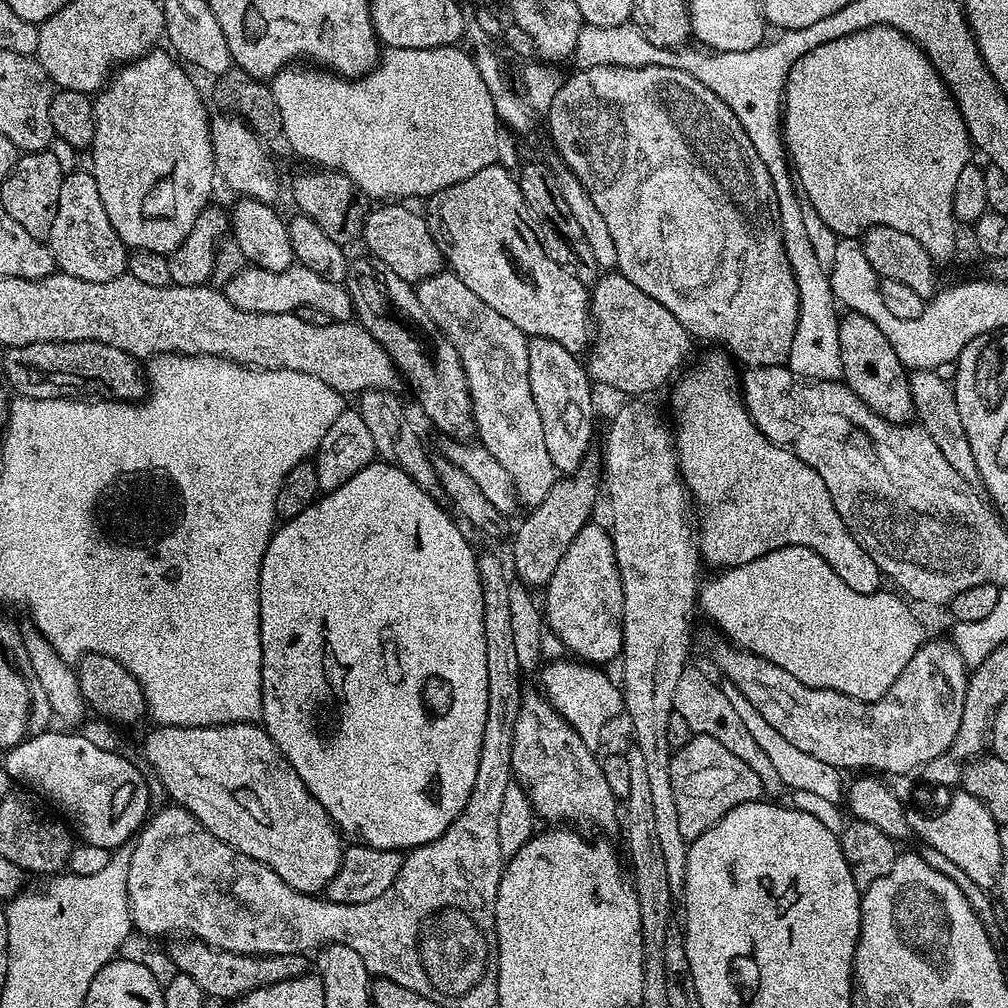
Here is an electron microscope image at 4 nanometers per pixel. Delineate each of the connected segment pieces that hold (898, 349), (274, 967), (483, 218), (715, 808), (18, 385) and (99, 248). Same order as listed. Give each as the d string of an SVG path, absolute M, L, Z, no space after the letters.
M840 238L835 242L837 244L832 248L832 268L830 264L827 273L837 305L844 307L845 304L848 312L857 312L870 318L870 322L874 322L874 326L878 326L878 330L886 334L886 342L894 346L894 354L898 354L905 369L924 370L924 315L918 314L918 318L896 317L887 308L886 302L882 302L881 277L874 270L874 266L870 266L863 243L856 238Z
M176 938L169 944L172 945L167 945L166 951L173 959L178 972L194 978L194 982L198 982L205 997L212 999L213 996L214 999L225 1000L225 1002L237 1000L239 996L250 994L262 986L274 986L276 982L286 982L292 978L309 975L310 972L309 957L302 952L298 954L274 954L273 956L247 956L241 952L227 952L221 948L215 948L195 938Z
M499 163L486 166L486 170L478 170L478 174L470 174L470 178L454 182L454 186L445 192L437 192L427 204L428 229L439 239L447 267L467 288L474 290L490 310L514 322L514 326L529 338L554 339L575 354L583 353L589 347L594 335L589 289L575 272L559 263L556 265L548 257L535 230L528 225L533 223L533 214L522 198L519 179L509 169Z
M693 734L686 746L671 753L668 765L674 806L678 806L678 830L682 830L682 838L689 842L710 830L710 826L730 814L734 806L749 804L764 796L764 787L758 774L754 774L754 770L750 770L742 758L730 754L722 742L714 742L714 738L709 736Z
M47 340L46 342L34 342L26 346L7 349L4 356L4 376L8 379L10 387L16 391L17 397L29 396L35 400L66 400L69 398L99 398L101 400L118 400L121 402L139 402L146 395L146 372L141 361L132 356L126 350L118 350L118 346L106 346L106 342L94 342L93 340Z
M69 171L65 175L62 190L58 194L58 214L54 214L54 226L50 226L46 243L52 249L57 269L65 276L82 278L86 282L110 282L114 278L125 275L129 249L124 247L122 238L118 238L114 226L110 226L106 206L102 206L102 197L98 194L98 182L94 182L91 171Z

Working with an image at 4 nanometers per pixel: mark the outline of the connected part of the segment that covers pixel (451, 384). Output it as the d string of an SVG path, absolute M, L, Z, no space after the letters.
M363 254L348 265L346 289L356 303L355 319L390 354L399 375L408 379L416 400L428 420L450 440L471 441L476 436L476 422L470 390L458 350L444 337L442 330L422 310L416 289L398 278L394 270L371 255Z

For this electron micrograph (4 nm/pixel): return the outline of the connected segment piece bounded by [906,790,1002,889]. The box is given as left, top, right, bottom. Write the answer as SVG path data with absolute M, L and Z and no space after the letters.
M958 790L948 806L936 814L906 810L909 831L949 860L966 879L980 888L997 887L1002 870L1000 826L982 802L968 792Z

